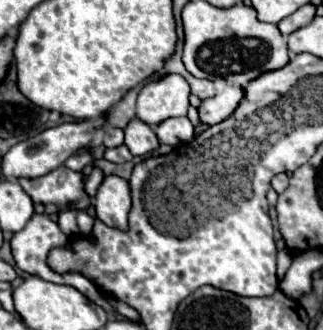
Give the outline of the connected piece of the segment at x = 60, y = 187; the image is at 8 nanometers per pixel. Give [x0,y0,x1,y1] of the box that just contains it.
[19,166,89,210]

